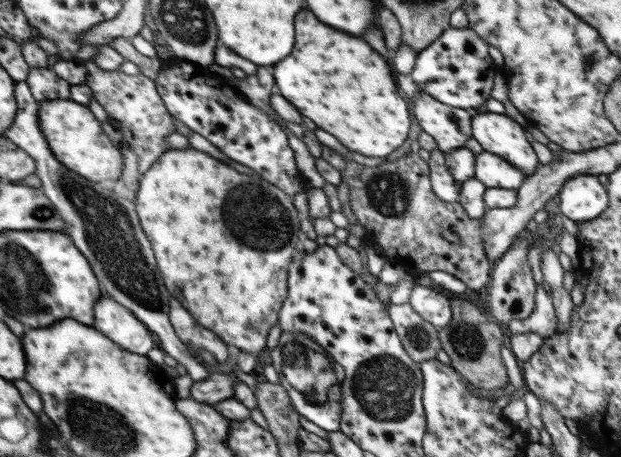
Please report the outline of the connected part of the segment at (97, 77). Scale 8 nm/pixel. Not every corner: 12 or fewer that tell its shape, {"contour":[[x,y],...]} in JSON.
{"contour":[[92,60],[86,84],[138,156],[139,175],[176,129],[157,85]]}

